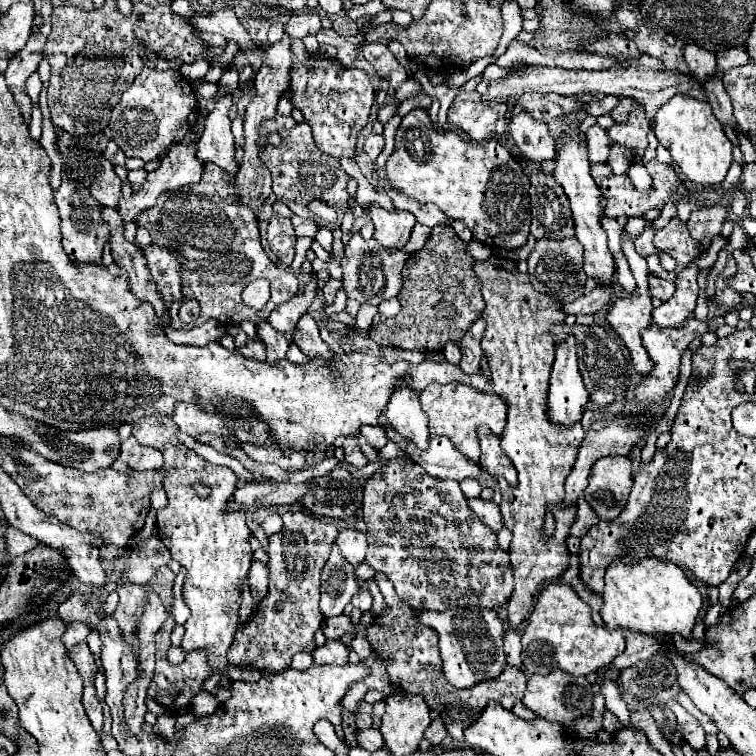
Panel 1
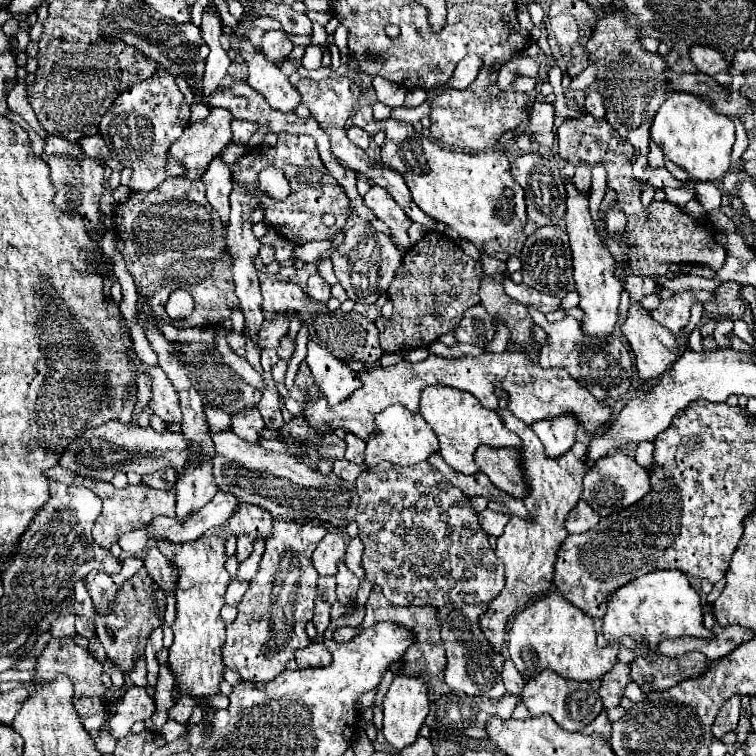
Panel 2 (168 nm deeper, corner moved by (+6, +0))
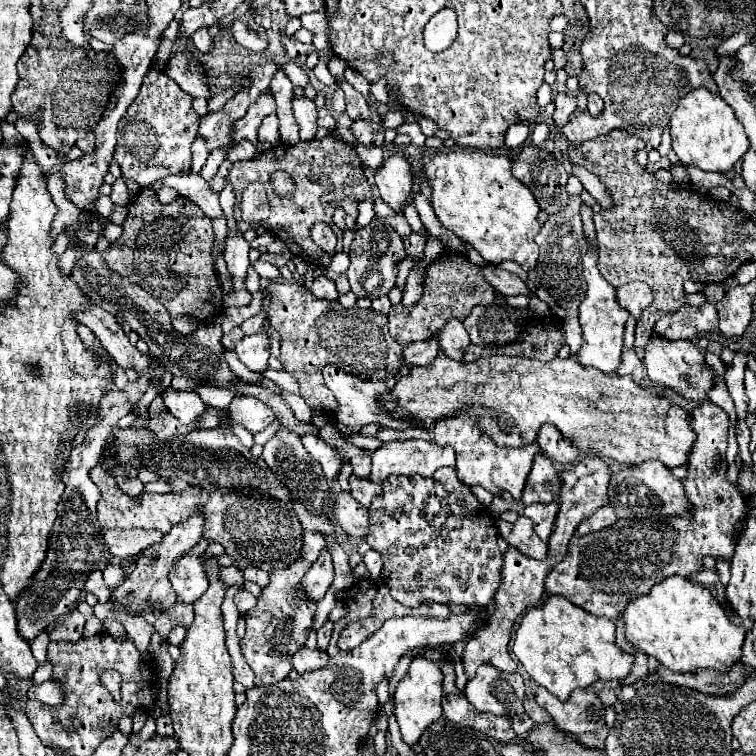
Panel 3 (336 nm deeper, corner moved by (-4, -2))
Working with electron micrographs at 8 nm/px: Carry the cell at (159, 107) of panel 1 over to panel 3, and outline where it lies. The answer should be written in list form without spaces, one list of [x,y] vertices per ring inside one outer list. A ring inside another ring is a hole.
[[[149,69],[139,95],[129,105],[117,129],[119,139],[113,159],[121,165],[123,177],[147,187],[167,175],[191,173],[191,145],[199,129],[199,115],[193,111],[191,101],[191,95],[181,91],[165,71]]]

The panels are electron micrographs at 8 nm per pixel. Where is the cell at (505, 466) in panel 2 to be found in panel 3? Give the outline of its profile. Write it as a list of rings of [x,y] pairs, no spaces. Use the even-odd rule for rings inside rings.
[[[537,453],[533,461],[533,469],[527,475],[527,483],[523,489],[523,497],[521,497],[523,505],[551,503],[557,499],[559,487],[561,487],[561,479],[557,467],[547,455]]]

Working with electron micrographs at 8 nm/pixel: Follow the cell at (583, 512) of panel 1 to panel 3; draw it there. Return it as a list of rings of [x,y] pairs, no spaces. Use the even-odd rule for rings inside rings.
[[[605,505],[605,507],[599,507],[591,517],[587,517],[585,521],[581,521],[579,527],[577,527],[577,533],[579,533],[579,535],[587,535],[587,533],[591,533],[591,531],[599,531],[599,529],[609,527],[609,525],[613,525],[615,521],[617,521],[615,511],[613,511],[609,505]]]

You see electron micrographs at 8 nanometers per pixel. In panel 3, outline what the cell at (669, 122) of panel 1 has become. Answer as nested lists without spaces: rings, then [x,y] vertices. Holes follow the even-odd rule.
[[[695,89],[687,93],[673,111],[669,129],[677,157],[685,165],[695,165],[703,171],[729,173],[749,149],[749,139],[743,131],[743,125],[739,123],[739,119],[735,119],[731,107],[709,89]]]

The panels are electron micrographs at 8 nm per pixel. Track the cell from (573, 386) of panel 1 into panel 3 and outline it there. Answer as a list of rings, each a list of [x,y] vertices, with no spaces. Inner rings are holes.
[[[543,427],[539,429],[539,435],[537,435],[537,441],[539,441],[539,447],[545,455],[549,455],[551,459],[555,459],[557,463],[561,465],[571,465],[577,461],[577,447],[563,439],[563,435],[559,435],[559,431],[555,431],[553,427],[549,427],[549,431],[543,431]]]

